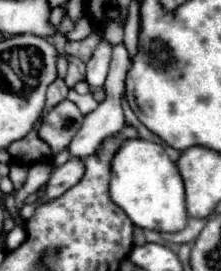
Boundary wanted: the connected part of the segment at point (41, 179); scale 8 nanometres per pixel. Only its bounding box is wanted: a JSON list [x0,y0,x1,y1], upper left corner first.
[17,162,51,200]

